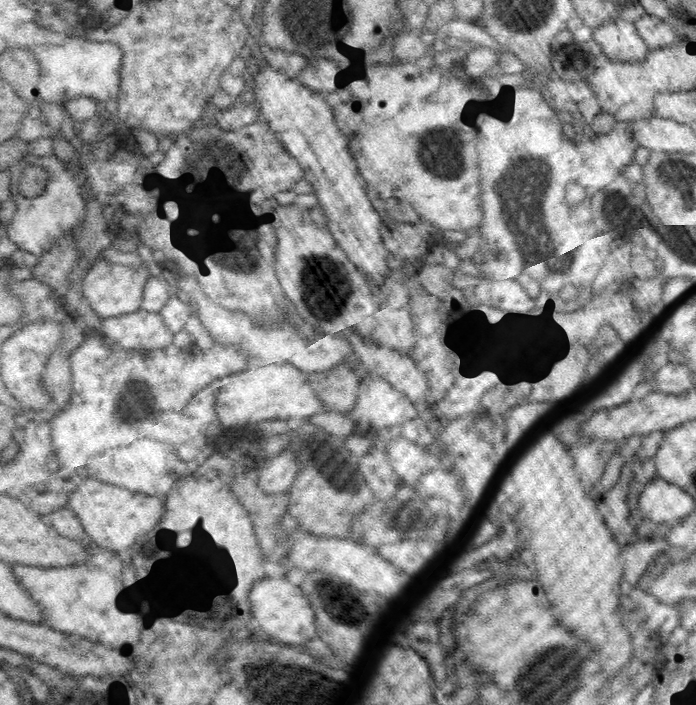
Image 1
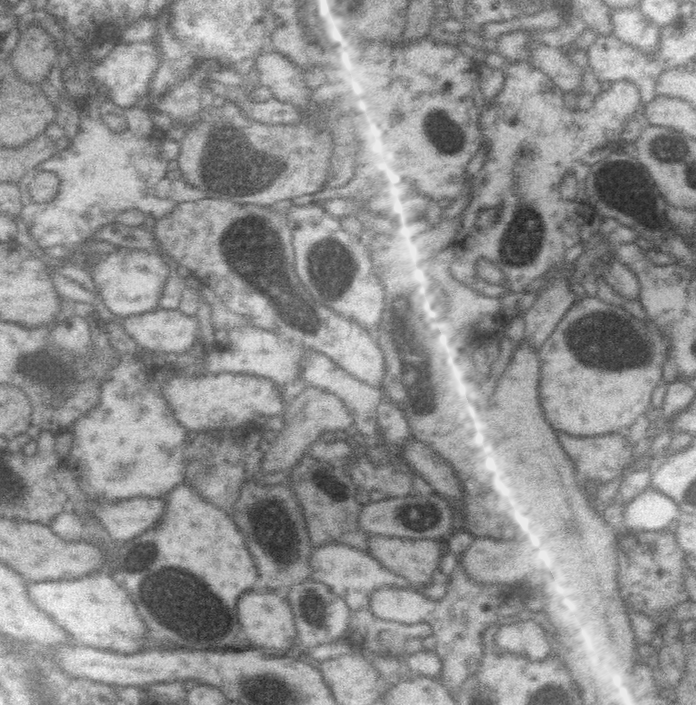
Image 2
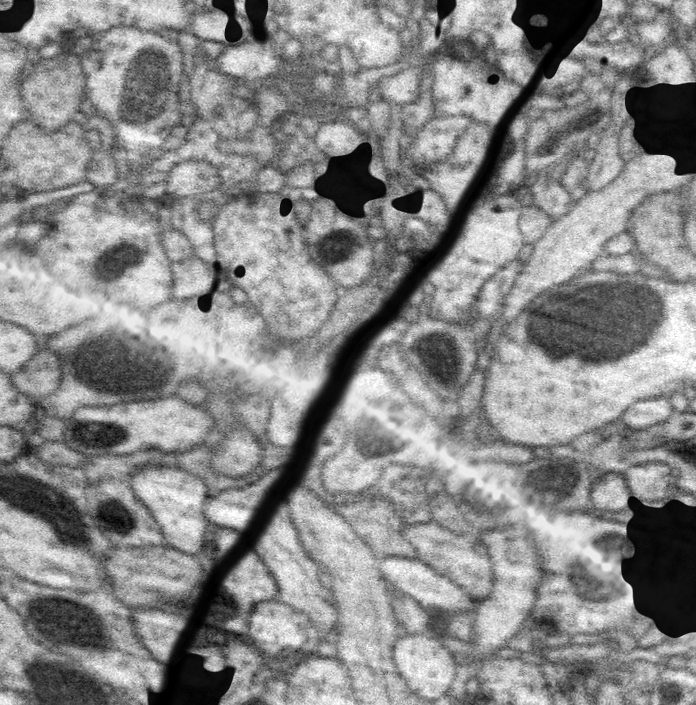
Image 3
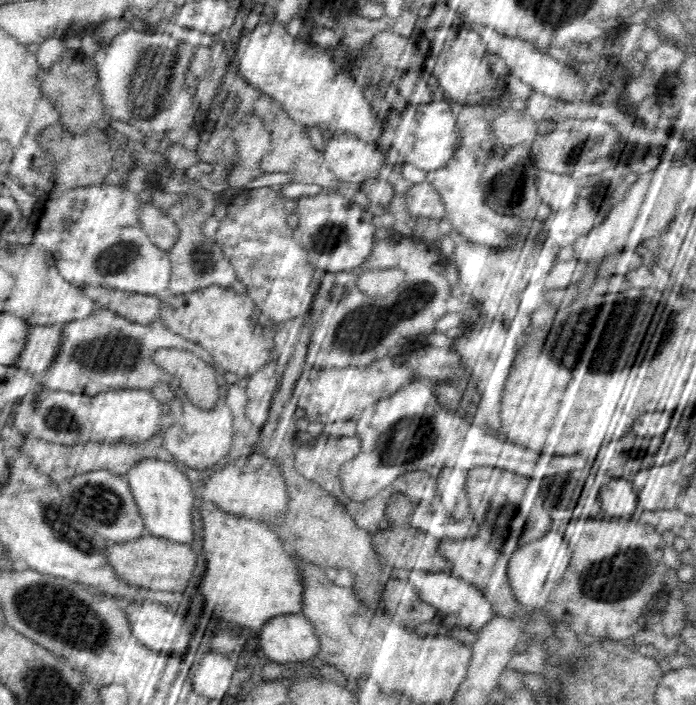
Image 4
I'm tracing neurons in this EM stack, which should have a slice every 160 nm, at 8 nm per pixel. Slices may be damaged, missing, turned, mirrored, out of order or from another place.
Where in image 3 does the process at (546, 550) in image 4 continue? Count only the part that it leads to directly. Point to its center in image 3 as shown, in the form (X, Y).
(519, 569)

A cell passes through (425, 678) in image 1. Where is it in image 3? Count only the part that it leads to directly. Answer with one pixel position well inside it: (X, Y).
(427, 665)

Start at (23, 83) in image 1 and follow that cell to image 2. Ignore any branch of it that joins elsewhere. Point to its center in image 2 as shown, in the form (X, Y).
(32, 61)

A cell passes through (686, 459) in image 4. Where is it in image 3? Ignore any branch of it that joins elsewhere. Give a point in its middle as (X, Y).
(650, 481)

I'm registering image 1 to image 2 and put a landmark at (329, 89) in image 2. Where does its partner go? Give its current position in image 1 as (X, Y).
(314, 89)

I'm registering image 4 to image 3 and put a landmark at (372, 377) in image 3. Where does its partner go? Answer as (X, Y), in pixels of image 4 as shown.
(407, 395)

